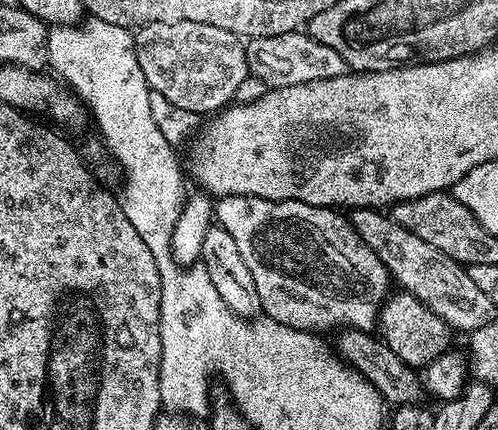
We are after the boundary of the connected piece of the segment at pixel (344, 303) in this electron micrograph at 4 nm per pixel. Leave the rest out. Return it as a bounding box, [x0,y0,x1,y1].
[214,195,390,333]

